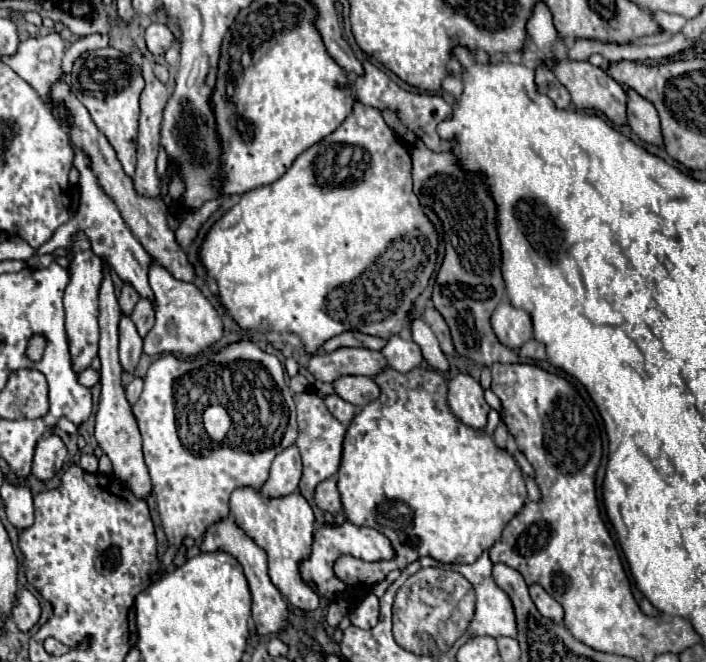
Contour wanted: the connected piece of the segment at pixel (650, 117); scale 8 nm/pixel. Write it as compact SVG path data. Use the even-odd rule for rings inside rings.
M631 88L627 90L627 122L641 140L663 146L659 114L655 106L649 100L643 100L643 96Z

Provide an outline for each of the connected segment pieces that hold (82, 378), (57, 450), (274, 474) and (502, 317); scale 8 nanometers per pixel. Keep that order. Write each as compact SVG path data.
M87 368L85 372L81 372L81 374L79 374L79 384L81 384L81 386L85 386L85 388L95 386L97 382L99 382L99 372L97 372L97 370L93 370L93 368Z
M45 434L37 446L33 456L33 474L39 480L49 480L55 472L61 470L67 458L67 448L57 434Z
M295 446L283 450L271 466L269 480L261 488L261 494L267 498L281 498L293 494L301 480L301 456Z
M503 300L491 316L491 326L499 342L511 350L519 350L525 342L533 338L531 318L525 310L511 306L509 300Z

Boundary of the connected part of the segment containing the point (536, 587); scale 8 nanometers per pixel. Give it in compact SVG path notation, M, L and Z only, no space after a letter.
M531 584L529 586L529 594L531 594L531 600L535 602L537 610L543 616L547 616L547 618L551 618L555 622L563 622L563 608L561 608L561 604L557 600L553 600L545 592L545 588L541 588L541 584Z

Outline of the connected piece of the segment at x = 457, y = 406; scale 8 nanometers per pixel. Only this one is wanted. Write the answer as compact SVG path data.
M457 374L449 380L449 408L451 412L471 428L485 428L489 404L483 398L483 388L469 374Z

